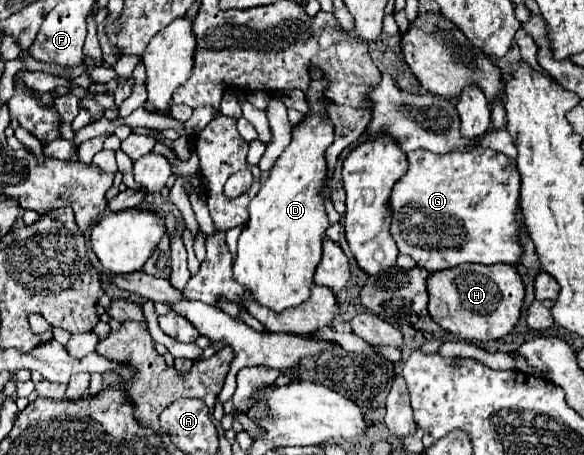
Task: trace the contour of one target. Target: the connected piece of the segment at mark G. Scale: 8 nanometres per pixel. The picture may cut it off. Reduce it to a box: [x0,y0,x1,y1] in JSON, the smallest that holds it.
[390,146,522,272]

